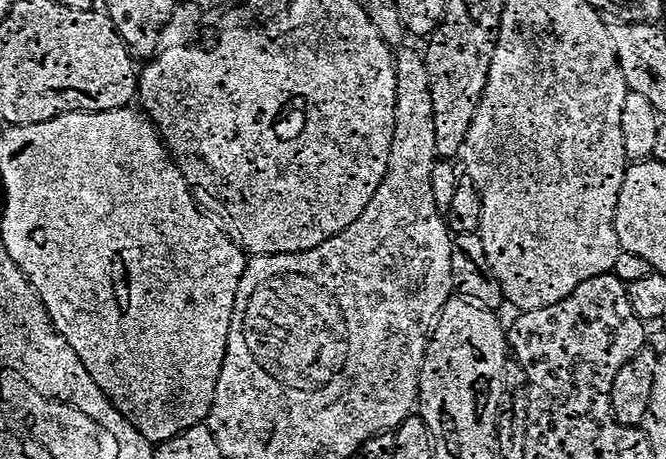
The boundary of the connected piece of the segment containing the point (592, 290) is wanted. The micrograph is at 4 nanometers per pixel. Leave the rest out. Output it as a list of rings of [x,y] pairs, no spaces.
[[[616,274],[590,278],[590,282],[582,282],[582,286],[578,286],[578,290],[574,290],[574,294],[570,294],[564,300],[559,300],[548,308],[517,315],[514,323],[522,332],[510,334],[534,336],[542,346],[546,346],[540,350],[517,350],[514,353],[519,365],[527,365],[531,369],[536,368],[540,362],[548,362],[546,368],[538,370],[535,375],[527,376],[527,382],[572,386],[588,404],[612,404],[614,378],[618,378],[621,368],[633,363],[636,360],[635,356],[644,348],[645,321],[639,320],[633,314],[625,281],[620,281]]]

